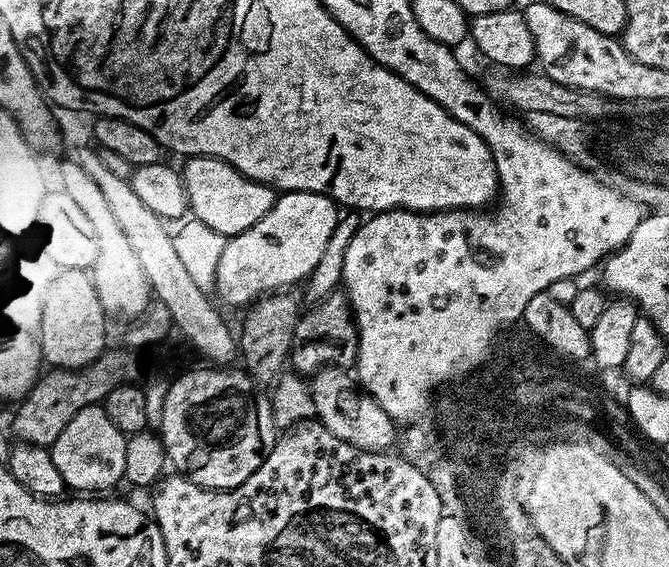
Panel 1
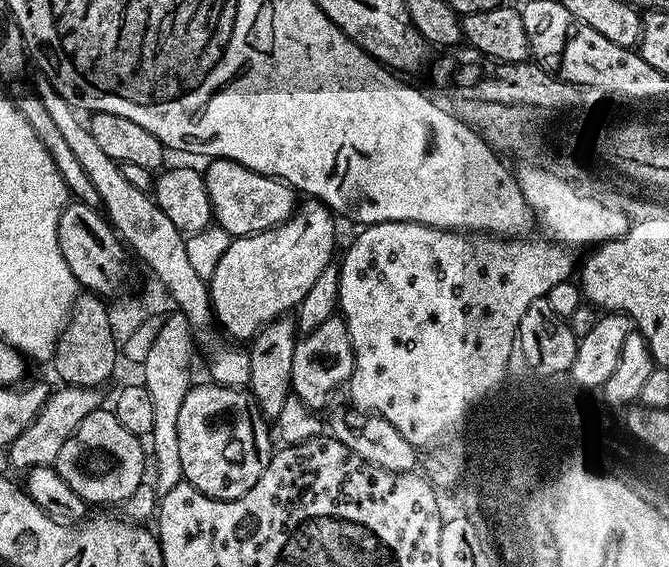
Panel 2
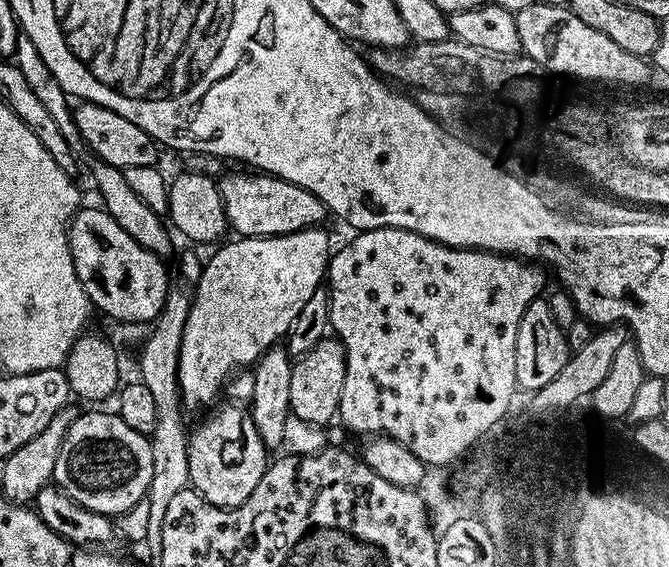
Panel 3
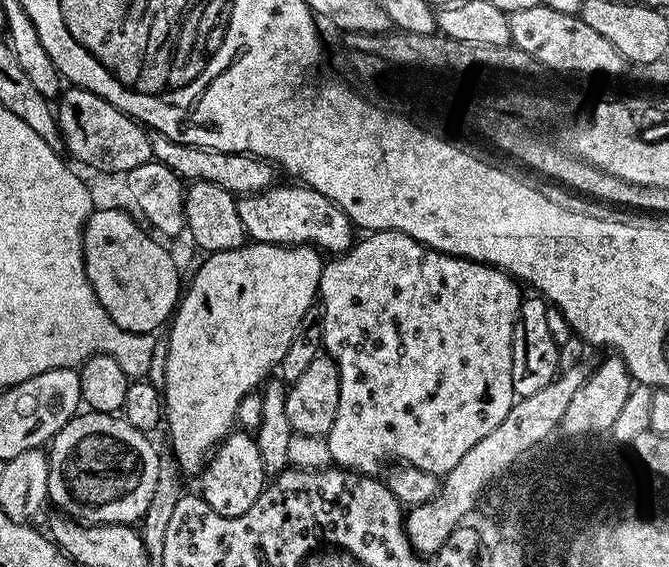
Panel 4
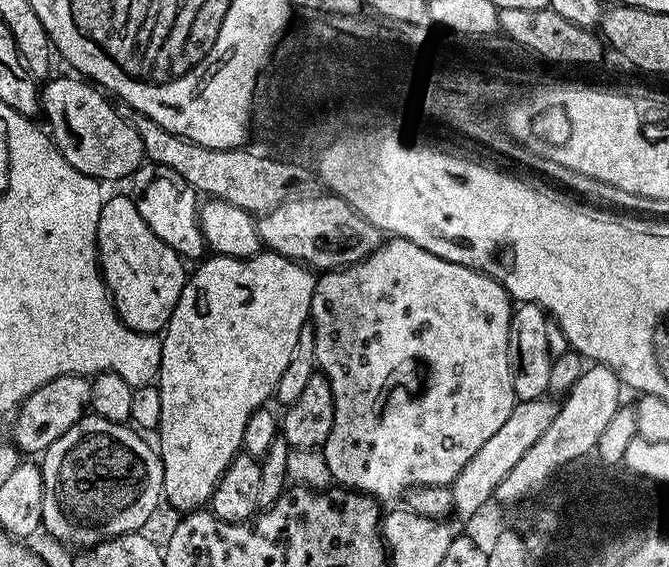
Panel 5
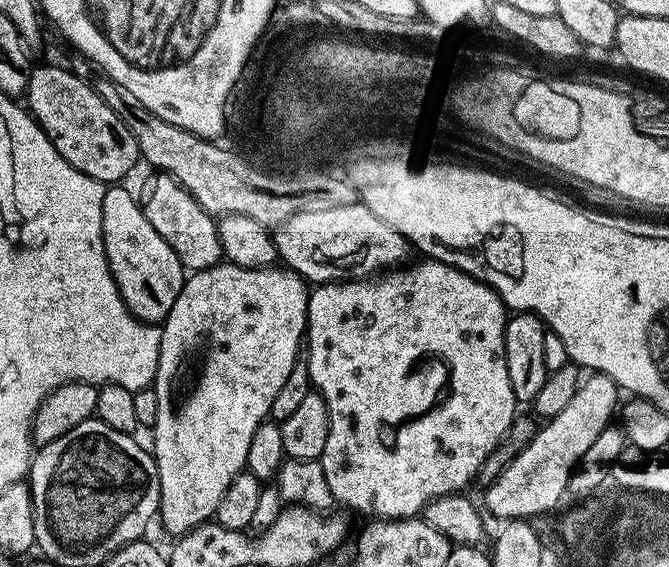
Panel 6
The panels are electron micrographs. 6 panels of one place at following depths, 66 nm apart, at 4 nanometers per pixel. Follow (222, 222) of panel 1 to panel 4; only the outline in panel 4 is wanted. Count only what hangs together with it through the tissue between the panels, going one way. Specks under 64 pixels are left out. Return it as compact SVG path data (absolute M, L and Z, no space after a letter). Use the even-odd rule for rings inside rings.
M276 182L273 183L271 188L265 188L263 192L250 192L241 195L239 199L237 199L236 205L238 206L238 218L242 218L242 226L244 227L245 233L247 233L247 235L257 244L310 244L323 250L325 253L332 252L328 254L343 254L347 252L354 243L354 235L352 236L352 232L354 233L354 225L352 219L350 219L337 204L330 202L330 198L318 194L318 190L314 190L307 186L301 186L296 182L288 183L292 184L280 184L280 182Z

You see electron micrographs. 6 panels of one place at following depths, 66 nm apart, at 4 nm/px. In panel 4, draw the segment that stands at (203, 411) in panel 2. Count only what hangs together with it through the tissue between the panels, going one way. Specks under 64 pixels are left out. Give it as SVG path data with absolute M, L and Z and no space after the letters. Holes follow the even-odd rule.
M233 430L216 445L206 467L199 473L199 495L205 502L223 516L246 514L254 502L258 502L258 494L262 494L266 477L262 458L258 454L255 439L243 430Z

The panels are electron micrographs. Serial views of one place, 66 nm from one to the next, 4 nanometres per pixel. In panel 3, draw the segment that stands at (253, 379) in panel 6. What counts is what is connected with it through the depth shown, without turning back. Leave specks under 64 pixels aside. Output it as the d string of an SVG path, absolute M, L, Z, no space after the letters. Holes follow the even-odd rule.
M317 226L281 236L232 238L229 244L221 243L214 255L209 257L203 265L201 280L196 284L191 298L189 317L186 318L178 355L177 380L180 403L185 409L207 409L217 399L215 396L225 391L233 374L251 369L263 352L269 352L287 337L302 306L306 306L314 290L325 283L330 247L328 248L328 236L324 230Z

